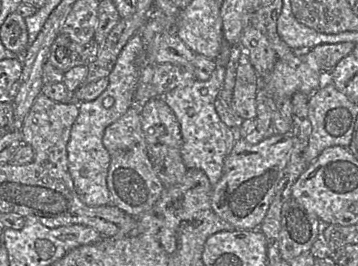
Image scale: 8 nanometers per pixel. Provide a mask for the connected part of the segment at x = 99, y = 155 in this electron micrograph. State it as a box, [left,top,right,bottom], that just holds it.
[67,31,147,207]

